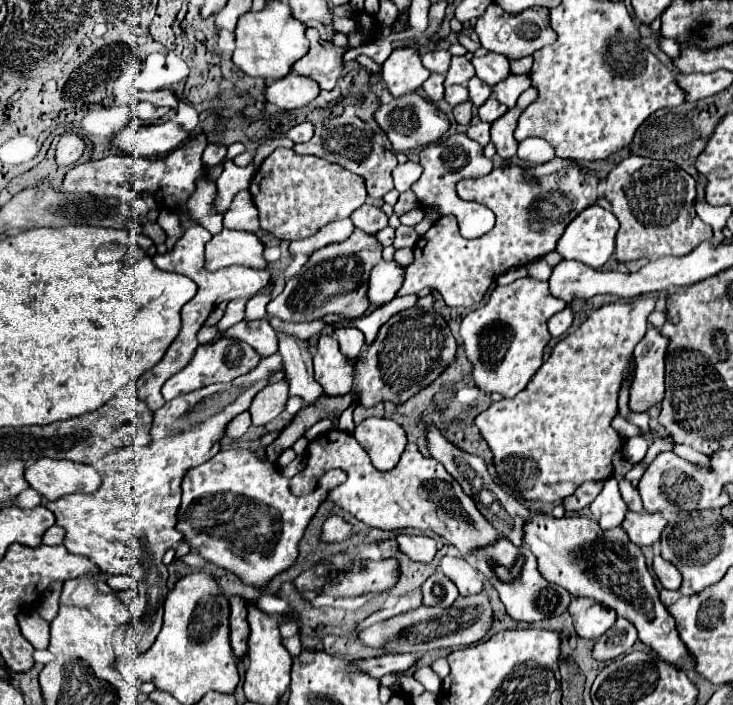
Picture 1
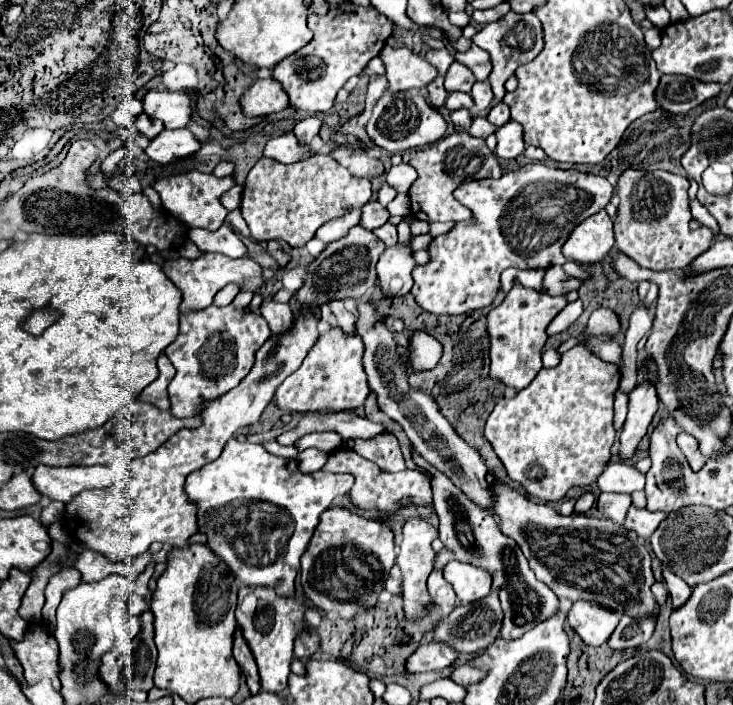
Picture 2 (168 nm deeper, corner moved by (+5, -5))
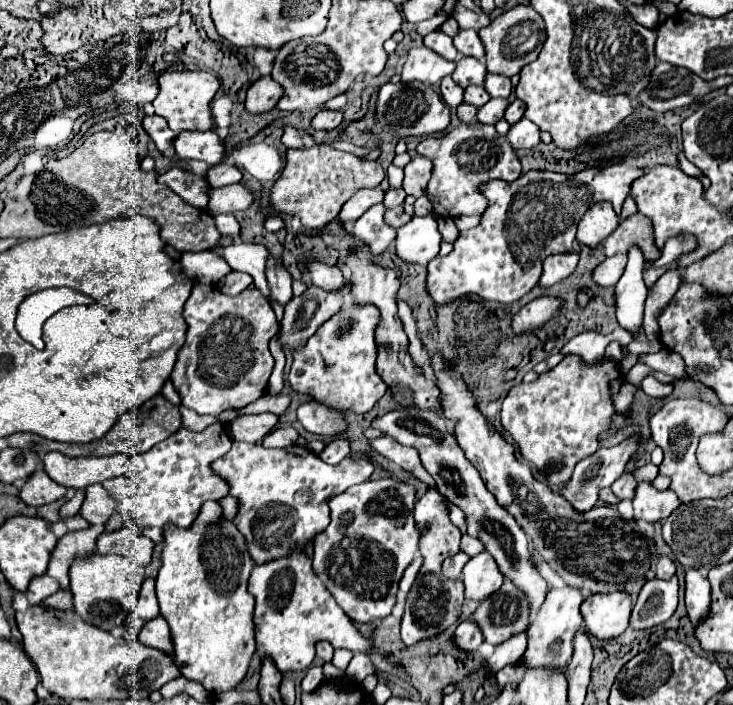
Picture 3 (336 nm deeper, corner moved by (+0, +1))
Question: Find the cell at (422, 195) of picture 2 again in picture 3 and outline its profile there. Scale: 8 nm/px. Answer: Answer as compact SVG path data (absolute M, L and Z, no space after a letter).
M474 120L472 124L460 124L458 128L442 136L428 136L416 146L416 150L434 162L426 196L430 198L434 212L444 218L484 214L488 198L480 194L480 184L490 180L514 182L518 180L518 176L522 176L522 164L506 136L500 136L494 126L480 124L478 120Z

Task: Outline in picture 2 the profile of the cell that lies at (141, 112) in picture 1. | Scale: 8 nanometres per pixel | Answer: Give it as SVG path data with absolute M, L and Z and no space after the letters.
M141 114L141 116L137 118L137 128L139 128L139 132L143 132L147 138L151 138L151 136L157 136L157 134L163 130L163 124L161 124L159 120L153 120L153 118L147 116L147 114Z

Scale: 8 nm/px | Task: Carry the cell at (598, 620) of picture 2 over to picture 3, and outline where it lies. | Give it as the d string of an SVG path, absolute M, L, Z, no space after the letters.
M626 592L592 594L582 604L586 630L600 640L620 636L628 628L630 612L632 612L632 594Z

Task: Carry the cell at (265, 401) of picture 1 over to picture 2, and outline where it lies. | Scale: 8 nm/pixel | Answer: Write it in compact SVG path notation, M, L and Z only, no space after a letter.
M331 328L321 334L315 346L309 350L301 368L285 378L275 392L275 404L283 412L305 412L305 410L353 410L369 396L369 386L363 370L363 344L361 336L345 336L341 330Z

